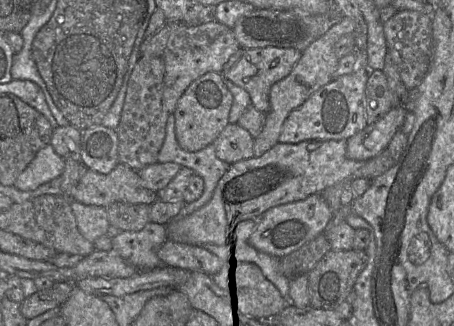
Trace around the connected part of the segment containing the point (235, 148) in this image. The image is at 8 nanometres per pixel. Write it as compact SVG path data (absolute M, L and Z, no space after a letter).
M228 123L213 145L217 157L228 164L254 157L254 138L238 123Z

